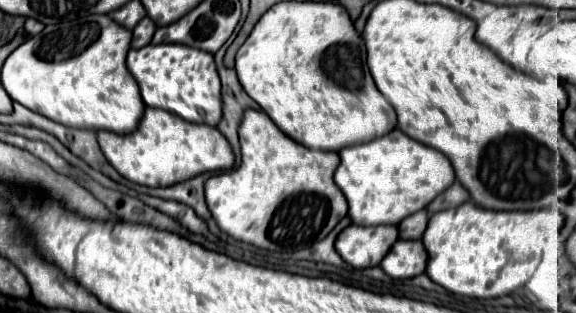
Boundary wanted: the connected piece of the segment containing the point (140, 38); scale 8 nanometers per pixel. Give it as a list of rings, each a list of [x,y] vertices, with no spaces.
[[[145,16],[145,18],[135,26],[135,30],[133,30],[133,42],[131,42],[131,46],[133,46],[133,48],[143,48],[143,46],[147,46],[147,44],[151,42],[155,30],[157,30],[155,22],[153,22],[149,16]]]

